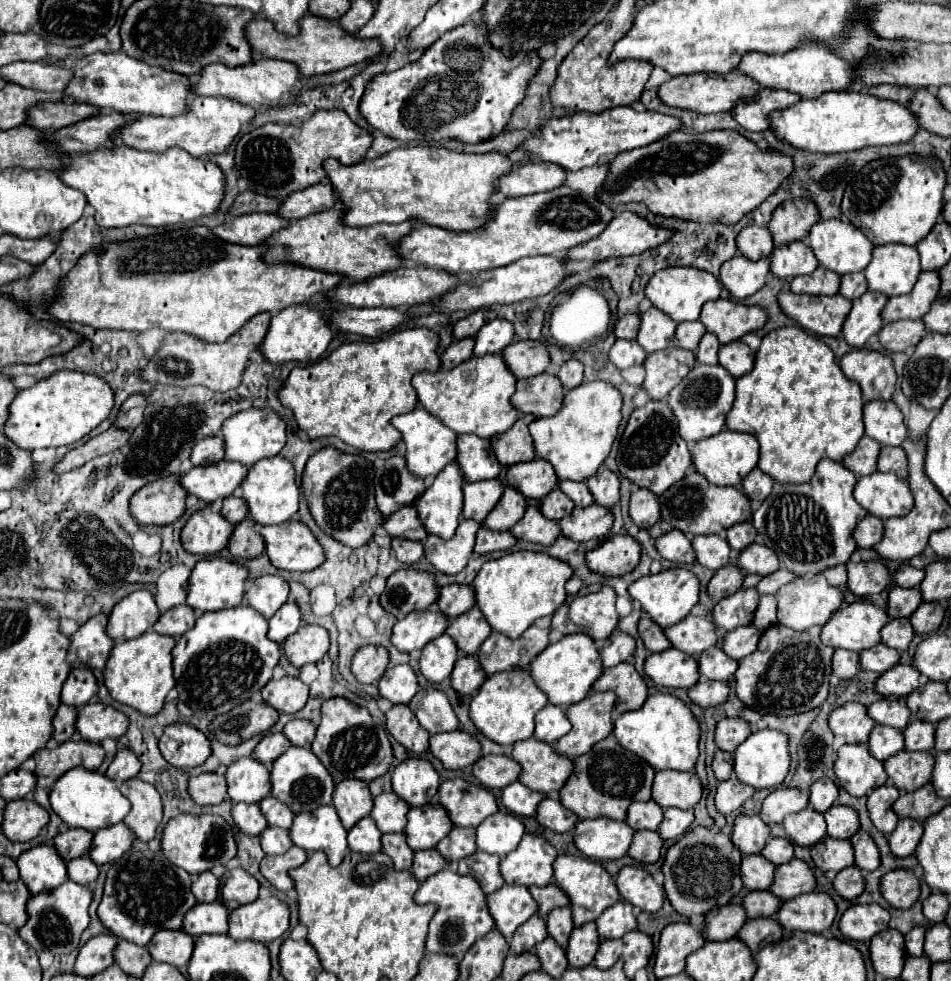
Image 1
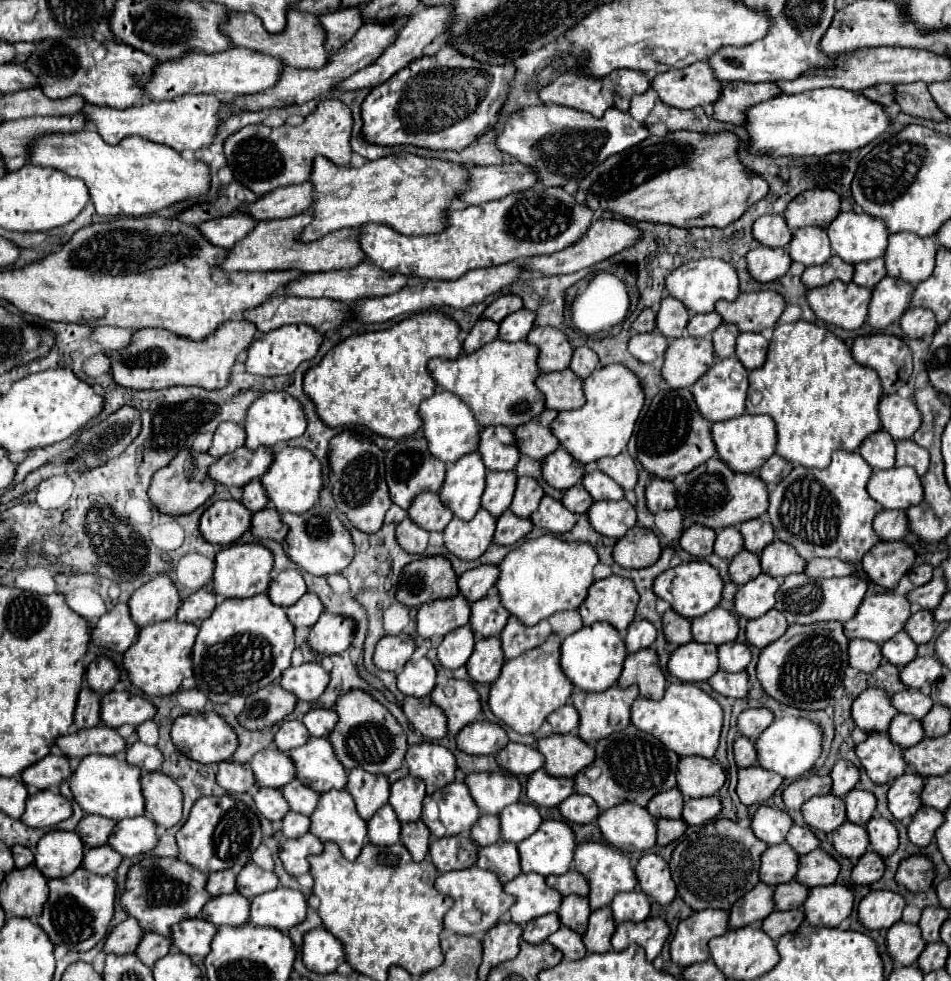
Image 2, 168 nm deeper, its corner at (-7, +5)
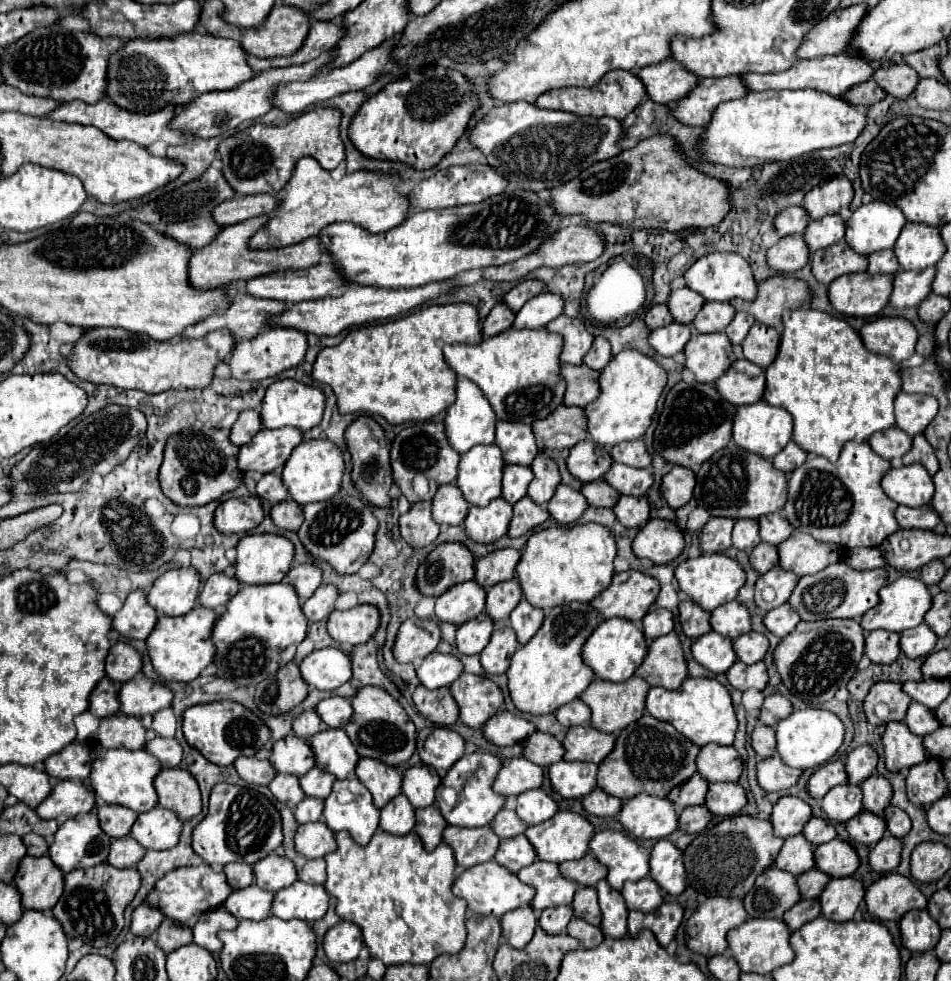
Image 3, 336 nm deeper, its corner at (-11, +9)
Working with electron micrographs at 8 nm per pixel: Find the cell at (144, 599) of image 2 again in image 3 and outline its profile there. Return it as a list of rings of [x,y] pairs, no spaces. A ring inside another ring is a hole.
[[[192,567],[170,569],[160,575],[146,595],[158,615],[186,615],[200,593],[200,577]]]

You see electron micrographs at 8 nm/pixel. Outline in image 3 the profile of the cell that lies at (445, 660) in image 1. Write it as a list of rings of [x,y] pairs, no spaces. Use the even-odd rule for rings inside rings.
[[[486,613],[460,625],[456,631],[458,653],[460,655],[478,655],[486,647],[486,643],[490,641],[492,627],[494,627],[494,623]]]

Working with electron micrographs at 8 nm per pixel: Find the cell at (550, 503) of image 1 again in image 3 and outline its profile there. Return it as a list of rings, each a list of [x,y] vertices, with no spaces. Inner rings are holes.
[[[602,479],[582,485],[580,493],[586,497],[590,507],[614,507],[618,501],[618,491],[614,491],[610,485],[606,485]]]

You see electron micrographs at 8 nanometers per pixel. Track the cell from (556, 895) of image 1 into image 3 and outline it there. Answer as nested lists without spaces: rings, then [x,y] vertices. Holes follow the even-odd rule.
[[[584,855],[578,861],[570,861],[570,863],[562,863],[560,865],[560,875],[576,881],[580,887],[596,887],[596,883],[600,879],[606,877],[606,867],[602,867],[594,855]]]

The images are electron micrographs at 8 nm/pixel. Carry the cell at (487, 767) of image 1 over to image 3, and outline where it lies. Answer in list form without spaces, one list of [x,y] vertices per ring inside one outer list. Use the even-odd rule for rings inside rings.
[[[536,731],[524,741],[524,757],[540,767],[548,767],[562,759],[562,743],[548,733]]]

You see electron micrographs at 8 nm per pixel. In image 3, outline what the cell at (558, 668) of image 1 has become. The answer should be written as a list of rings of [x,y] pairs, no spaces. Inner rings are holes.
[[[612,617],[612,619],[602,621],[592,631],[592,635],[586,639],[586,643],[582,647],[582,659],[594,671],[594,677],[620,683],[620,681],[626,681],[632,677],[632,673],[636,671],[636,667],[642,663],[642,659],[646,655],[646,647],[648,647],[648,643],[644,639],[644,633],[634,623],[630,623],[628,619]]]

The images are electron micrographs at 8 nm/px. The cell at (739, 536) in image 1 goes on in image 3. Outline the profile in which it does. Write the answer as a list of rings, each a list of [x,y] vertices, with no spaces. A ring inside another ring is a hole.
[[[778,513],[760,517],[758,525],[760,525],[760,539],[770,543],[770,545],[778,545],[792,535],[790,523],[786,523],[786,519],[780,517]]]

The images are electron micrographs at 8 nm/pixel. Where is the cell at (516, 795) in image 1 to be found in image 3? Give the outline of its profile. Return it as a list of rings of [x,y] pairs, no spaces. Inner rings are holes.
[[[558,761],[548,767],[548,777],[552,789],[564,799],[580,799],[596,789],[596,771],[594,763],[566,763]]]

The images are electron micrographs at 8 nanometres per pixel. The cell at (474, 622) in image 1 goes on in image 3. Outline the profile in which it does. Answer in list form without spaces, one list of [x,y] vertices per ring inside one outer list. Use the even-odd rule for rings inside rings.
[[[514,579],[498,583],[488,589],[486,595],[486,613],[492,617],[492,621],[504,621],[512,613],[512,609],[520,603],[522,591],[518,591],[518,583]]]

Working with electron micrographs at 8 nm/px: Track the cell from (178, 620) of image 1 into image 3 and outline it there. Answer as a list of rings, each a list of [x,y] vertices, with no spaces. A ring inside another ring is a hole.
[[[216,573],[204,583],[198,595],[198,603],[206,609],[222,611],[238,589],[240,589],[240,583],[234,577],[224,577],[222,573]]]

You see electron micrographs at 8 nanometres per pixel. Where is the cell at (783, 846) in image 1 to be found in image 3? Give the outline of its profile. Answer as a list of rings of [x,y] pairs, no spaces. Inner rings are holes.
[[[812,817],[806,825],[804,825],[804,831],[802,835],[812,843],[812,845],[822,845],[826,841],[832,841],[836,837],[836,829],[830,821],[824,821],[824,819],[818,819],[818,817]]]

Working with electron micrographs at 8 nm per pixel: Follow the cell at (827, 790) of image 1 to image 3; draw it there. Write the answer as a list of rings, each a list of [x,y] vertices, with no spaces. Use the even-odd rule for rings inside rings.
[[[862,745],[862,747],[852,749],[846,759],[848,783],[860,785],[864,779],[868,779],[872,775],[872,771],[876,769],[876,763],[878,763],[878,755],[870,745]]]

